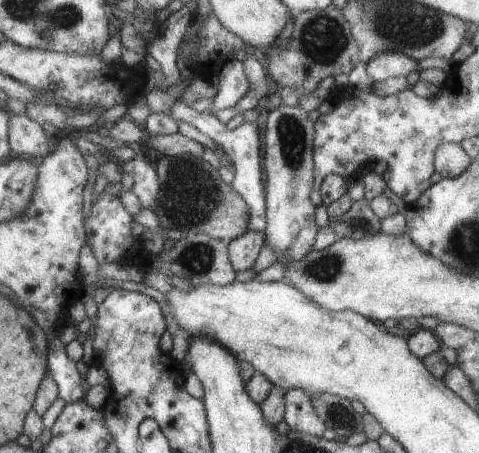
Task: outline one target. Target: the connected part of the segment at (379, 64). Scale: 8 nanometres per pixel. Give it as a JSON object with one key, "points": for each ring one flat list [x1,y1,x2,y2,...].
{"points":[[395,51,374,54,366,62,366,74,374,81,385,80,392,76,407,76,417,66,416,60]]}

